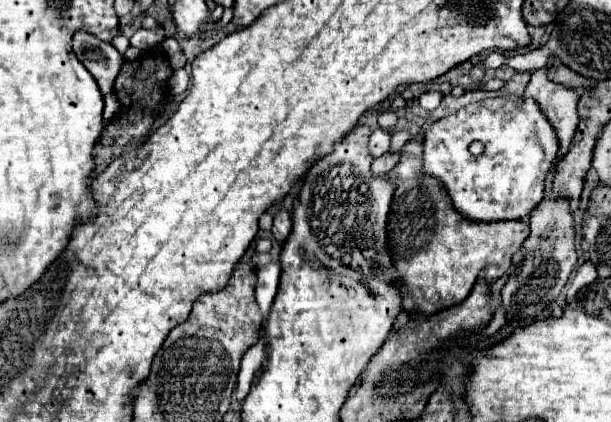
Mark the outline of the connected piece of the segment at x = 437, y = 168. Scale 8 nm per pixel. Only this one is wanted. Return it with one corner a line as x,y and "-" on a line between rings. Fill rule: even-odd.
501,95
501,97
495,97
495,99
485,99
485,101
481,101
481,103
467,105
465,109
449,115
449,117
445,117
445,119
435,121
435,123
431,125
431,129
425,133
423,147
425,147
425,151
423,151
425,173
429,173
429,175
435,177
435,179
441,179
441,183
445,185
445,189
449,191
449,195
451,195
451,199
453,199
455,209
457,209
461,215
465,215
465,217
469,217
469,219
475,219
475,221
507,221
507,219
525,221
525,219
529,219
529,213
537,207
537,203
539,203
541,197
543,197
545,175
547,175
547,171
551,169
553,159
557,157
557,149
559,149
557,139
555,139
555,131
553,131
553,127
549,125
549,121
545,119
545,115
541,113
541,109
537,107
537,103
531,101
531,99
523,101
523,97
515,97
515,95
-
473,141
481,141
481,143
485,145
485,151
483,151
479,157
475,157
475,155
469,153
469,145
471,145

